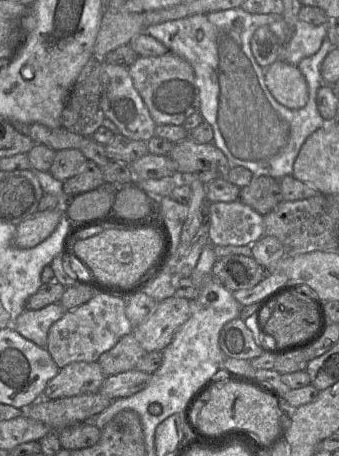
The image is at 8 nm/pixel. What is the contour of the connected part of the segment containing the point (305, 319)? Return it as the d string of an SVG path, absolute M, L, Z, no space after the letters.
M285 293L275 301L263 331L282 347L312 336L319 330L321 321L314 301L297 293Z

